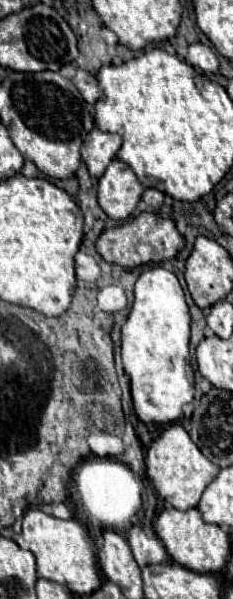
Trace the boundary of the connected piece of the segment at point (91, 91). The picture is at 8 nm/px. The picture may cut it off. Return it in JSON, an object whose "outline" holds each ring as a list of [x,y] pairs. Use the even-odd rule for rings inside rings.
{"outline":[[[77,69],[75,77],[73,77],[73,83],[75,83],[75,87],[79,89],[79,93],[83,95],[83,99],[87,103],[95,103],[101,97],[101,91],[99,91],[95,75],[91,75],[91,73],[83,71],[83,69]]]}

